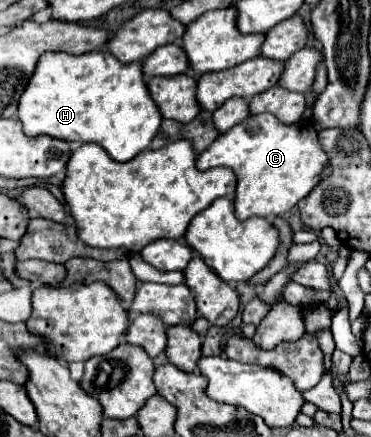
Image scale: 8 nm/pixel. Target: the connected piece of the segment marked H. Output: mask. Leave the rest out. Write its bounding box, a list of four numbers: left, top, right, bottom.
[18,50,162,162]

